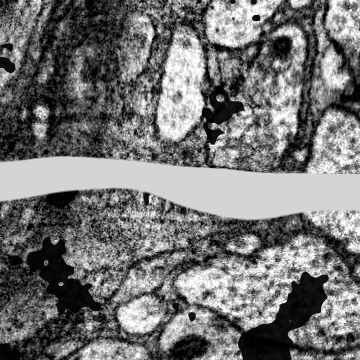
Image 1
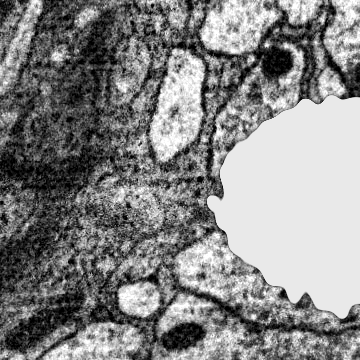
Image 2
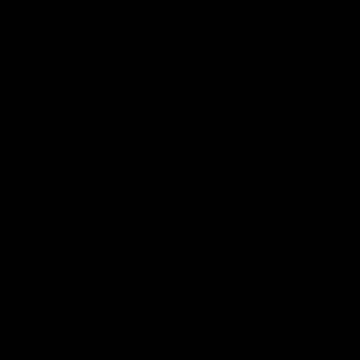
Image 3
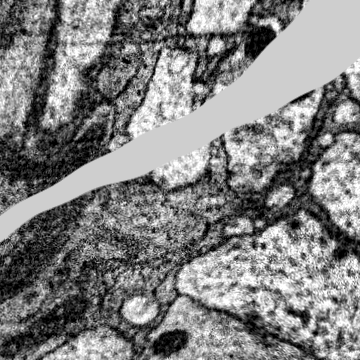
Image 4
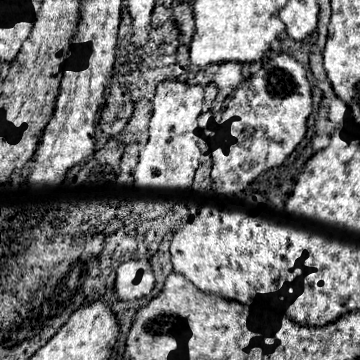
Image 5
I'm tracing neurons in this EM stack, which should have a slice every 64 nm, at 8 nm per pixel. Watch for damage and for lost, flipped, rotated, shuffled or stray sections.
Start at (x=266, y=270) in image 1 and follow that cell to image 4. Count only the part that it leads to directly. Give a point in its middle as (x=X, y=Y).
(x=297, y=284)

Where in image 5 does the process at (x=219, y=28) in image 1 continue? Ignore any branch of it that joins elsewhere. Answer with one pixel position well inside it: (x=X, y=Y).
(x=242, y=15)

